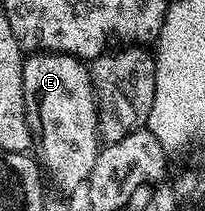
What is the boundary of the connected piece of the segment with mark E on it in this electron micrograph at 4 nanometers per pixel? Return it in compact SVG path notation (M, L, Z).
M34 52L26 55L21 61L23 70L23 98L25 113L29 123L29 132L33 136L35 156L43 169L44 175L53 179L53 184L62 193L68 194L75 186L88 181L95 166L95 158L103 145L97 133L97 97L93 95L93 79L89 73L89 64L76 56L62 52Z

